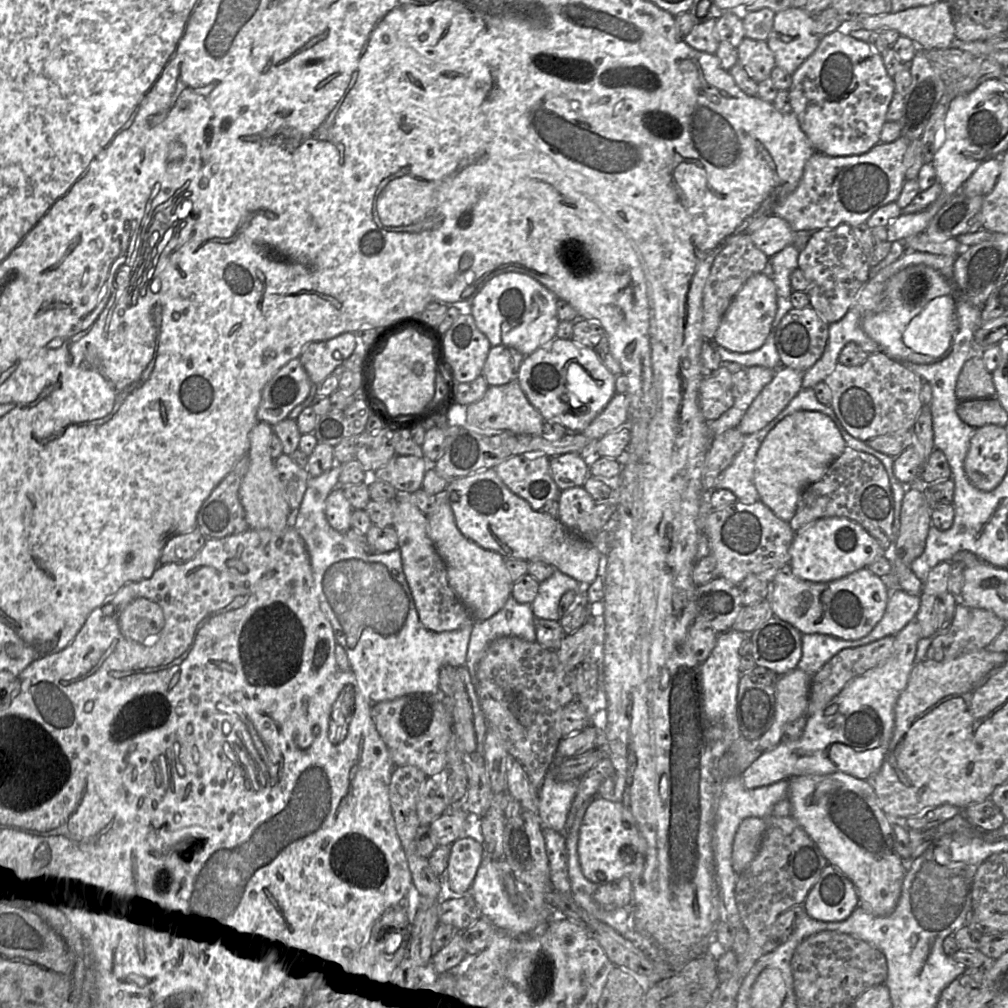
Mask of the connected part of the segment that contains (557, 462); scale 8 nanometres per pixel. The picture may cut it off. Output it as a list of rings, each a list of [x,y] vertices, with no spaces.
[[[565,453],[550,457],[551,475],[560,491],[583,486],[590,476],[589,458],[579,453]]]

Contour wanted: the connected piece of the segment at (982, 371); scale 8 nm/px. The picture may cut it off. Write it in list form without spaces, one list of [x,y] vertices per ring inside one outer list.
[[[970,355],[957,378],[955,394],[959,401],[995,397],[995,387],[990,373],[980,355]]]

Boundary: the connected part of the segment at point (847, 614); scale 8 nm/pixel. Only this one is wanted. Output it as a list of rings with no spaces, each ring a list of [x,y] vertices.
[[[790,564],[770,584],[769,603],[773,616],[791,624],[801,634],[823,634],[842,640],[866,636],[884,615],[890,591],[882,579],[867,568],[830,582],[811,582],[796,577]]]

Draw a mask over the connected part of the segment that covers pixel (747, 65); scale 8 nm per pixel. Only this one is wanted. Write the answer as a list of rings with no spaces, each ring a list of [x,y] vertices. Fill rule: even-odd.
[[[745,37],[736,49],[738,62],[754,81],[761,82],[770,77],[776,63],[766,41]]]

